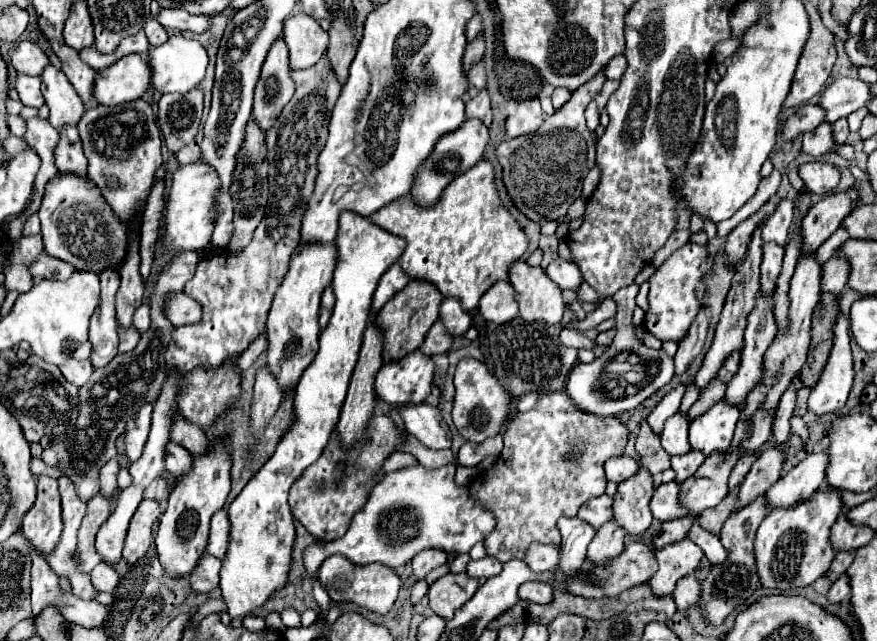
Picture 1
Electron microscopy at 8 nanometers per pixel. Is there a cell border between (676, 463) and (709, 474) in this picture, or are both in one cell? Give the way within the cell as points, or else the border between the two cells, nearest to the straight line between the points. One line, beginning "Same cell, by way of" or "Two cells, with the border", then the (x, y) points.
Two cells, with the border (680, 487), (683, 482), (692, 478), (693, 474), (697, 473), (697, 470), (700, 470), (701, 464), (703, 464), (706, 457)

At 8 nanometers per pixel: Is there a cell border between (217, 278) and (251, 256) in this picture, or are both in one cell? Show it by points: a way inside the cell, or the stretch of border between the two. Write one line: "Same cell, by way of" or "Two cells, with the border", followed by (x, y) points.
Same cell, by way of (235, 272)

